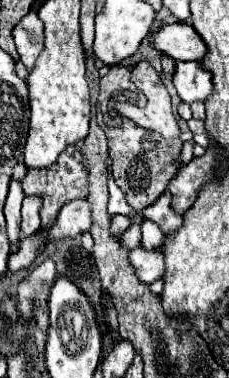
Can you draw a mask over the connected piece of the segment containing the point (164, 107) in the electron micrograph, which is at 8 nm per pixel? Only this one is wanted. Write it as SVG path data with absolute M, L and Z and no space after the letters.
M141 60L131 70L131 82L143 94L145 102L141 106L130 102L115 102L113 109L116 113L131 118L143 128L159 132L165 138L177 138L179 126L171 110L171 98L169 98L167 88L159 80L155 68L149 62Z

